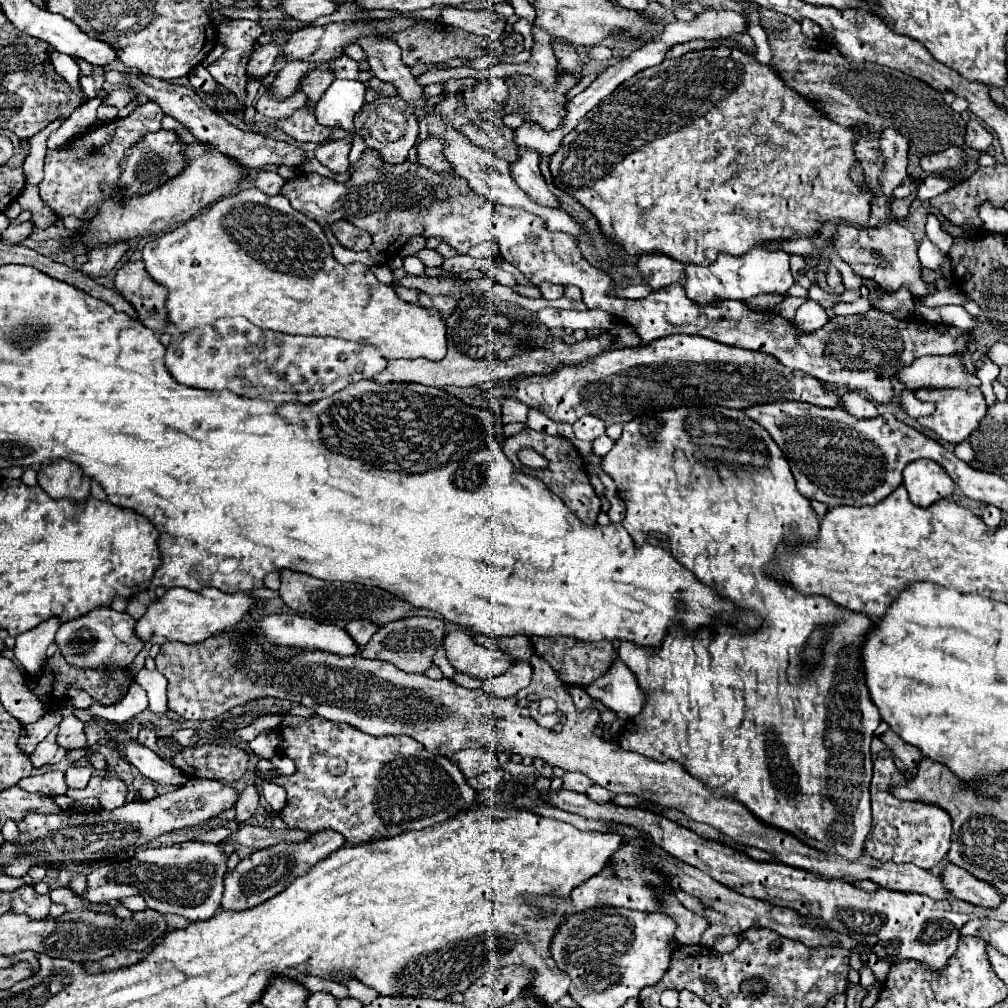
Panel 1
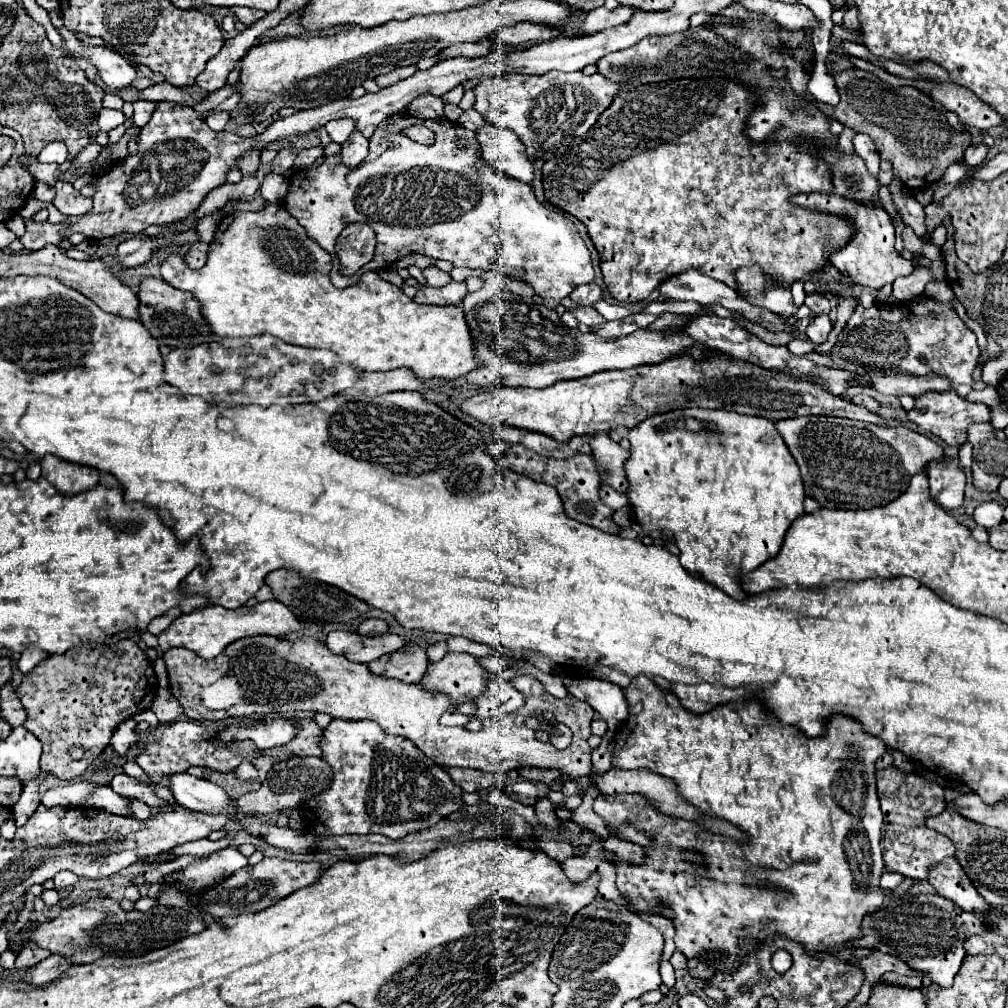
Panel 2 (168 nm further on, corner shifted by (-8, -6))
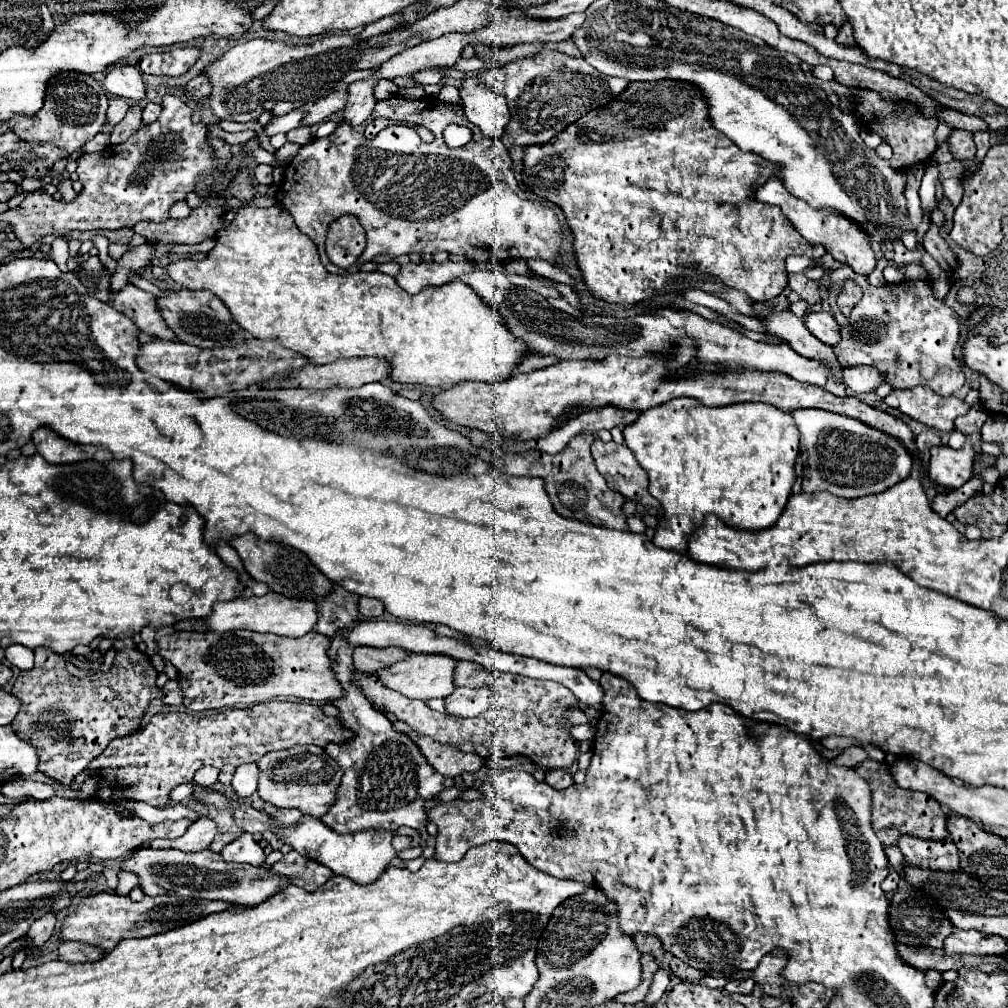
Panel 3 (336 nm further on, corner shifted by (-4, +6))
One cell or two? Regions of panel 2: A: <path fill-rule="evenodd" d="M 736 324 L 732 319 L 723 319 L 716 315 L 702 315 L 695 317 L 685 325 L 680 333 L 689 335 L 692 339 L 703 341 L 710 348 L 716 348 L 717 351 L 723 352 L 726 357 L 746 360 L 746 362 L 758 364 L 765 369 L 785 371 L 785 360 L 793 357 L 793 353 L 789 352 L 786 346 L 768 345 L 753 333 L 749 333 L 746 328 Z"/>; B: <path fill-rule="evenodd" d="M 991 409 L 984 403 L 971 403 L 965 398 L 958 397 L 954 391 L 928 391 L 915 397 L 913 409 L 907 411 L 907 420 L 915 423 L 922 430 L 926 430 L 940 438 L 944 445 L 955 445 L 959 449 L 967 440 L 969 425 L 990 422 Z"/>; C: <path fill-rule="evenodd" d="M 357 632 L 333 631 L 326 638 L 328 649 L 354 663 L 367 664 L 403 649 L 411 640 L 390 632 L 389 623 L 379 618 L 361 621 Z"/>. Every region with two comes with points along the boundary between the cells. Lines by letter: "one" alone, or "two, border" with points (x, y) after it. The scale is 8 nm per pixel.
A: one
B: one
C: two, border (389, 631), (372, 635), (356, 632)

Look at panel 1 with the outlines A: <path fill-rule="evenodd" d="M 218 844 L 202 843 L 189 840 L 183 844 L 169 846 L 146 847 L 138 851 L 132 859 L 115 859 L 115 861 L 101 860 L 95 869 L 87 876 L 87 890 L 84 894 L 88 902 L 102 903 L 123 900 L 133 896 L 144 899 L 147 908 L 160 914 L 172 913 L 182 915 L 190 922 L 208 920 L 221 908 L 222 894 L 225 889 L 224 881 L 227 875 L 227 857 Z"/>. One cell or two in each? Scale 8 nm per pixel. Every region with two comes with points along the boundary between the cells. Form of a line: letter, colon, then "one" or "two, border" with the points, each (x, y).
A: one

